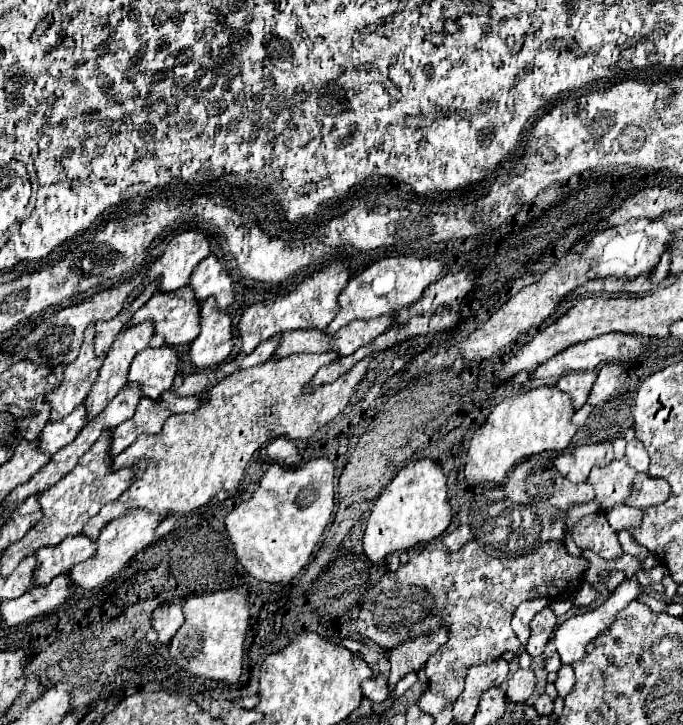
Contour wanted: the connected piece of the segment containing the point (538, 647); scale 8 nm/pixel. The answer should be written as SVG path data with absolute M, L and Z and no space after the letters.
M543 608L541 612L537 612L531 620L531 638L529 638L529 644L527 644L527 652L533 656L533 658L539 658L547 646L547 640L551 638L553 630L555 630L555 624L557 624L557 616L549 610L549 608Z

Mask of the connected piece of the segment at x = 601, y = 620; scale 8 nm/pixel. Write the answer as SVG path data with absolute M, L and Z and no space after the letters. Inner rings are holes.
M631 576L631 578L627 578L625 582L621 582L621 584L617 586L617 590L613 590L613 592L609 594L609 598L607 598L599 608L587 610L587 612L583 612L583 614L577 614L577 616L571 616L569 620L565 620L565 622L557 628L557 632L555 632L555 646L557 646L557 652L559 652L559 656L561 656L561 662L563 662L563 664L573 664L573 662L581 660L581 658L585 656L585 646L587 646L597 634L601 634L601 630L607 628L607 626L617 618L617 614L623 612L623 610L629 606L629 602L639 600L643 594L645 594L645 592L643 592L641 584L637 582L637 576Z

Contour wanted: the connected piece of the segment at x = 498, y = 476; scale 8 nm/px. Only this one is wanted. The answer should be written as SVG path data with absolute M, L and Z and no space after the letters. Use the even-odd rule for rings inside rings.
M571 372L561 376L555 382L555 386L535 388L513 398L507 398L499 406L495 406L485 424L475 430L469 442L465 462L467 484L503 484L507 480L507 472L511 472L511 468L517 466L517 462L541 452L563 452L569 446L573 434L577 432L577 426L571 422L571 416L575 412L573 408L579 410L585 404L595 378L597 372Z

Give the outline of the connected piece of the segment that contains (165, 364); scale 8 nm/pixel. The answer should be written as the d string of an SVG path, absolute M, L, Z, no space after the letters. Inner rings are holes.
M165 344L159 348L145 348L133 358L127 382L137 384L141 396L157 400L163 392L173 386L177 364L177 350Z

